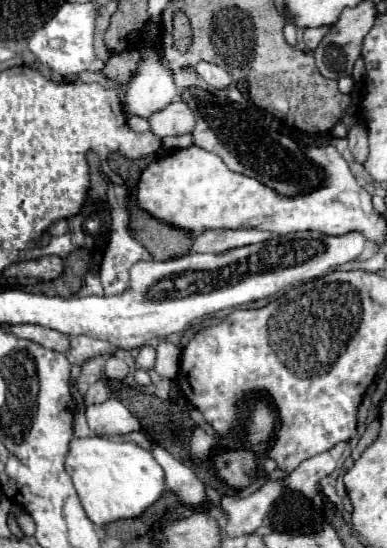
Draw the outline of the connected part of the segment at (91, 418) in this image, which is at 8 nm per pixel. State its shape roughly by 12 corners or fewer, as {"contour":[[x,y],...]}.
{"contour":[[117,398],[87,406],[93,432],[119,436],[139,430]]}

